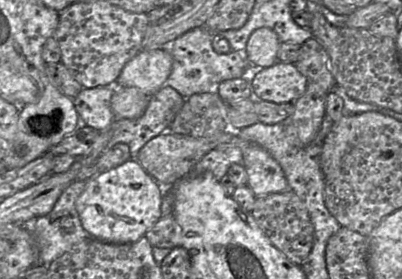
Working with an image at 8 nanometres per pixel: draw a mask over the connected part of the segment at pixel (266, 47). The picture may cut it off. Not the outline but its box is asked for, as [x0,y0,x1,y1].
[245,28,280,69]

